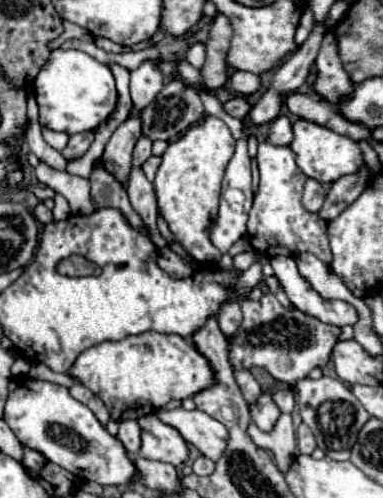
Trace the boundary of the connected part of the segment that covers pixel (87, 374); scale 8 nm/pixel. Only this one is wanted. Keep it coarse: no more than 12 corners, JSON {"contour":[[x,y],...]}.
{"contour":[[156,332],[96,344],[68,374],[114,422],[214,382],[188,340]]}

